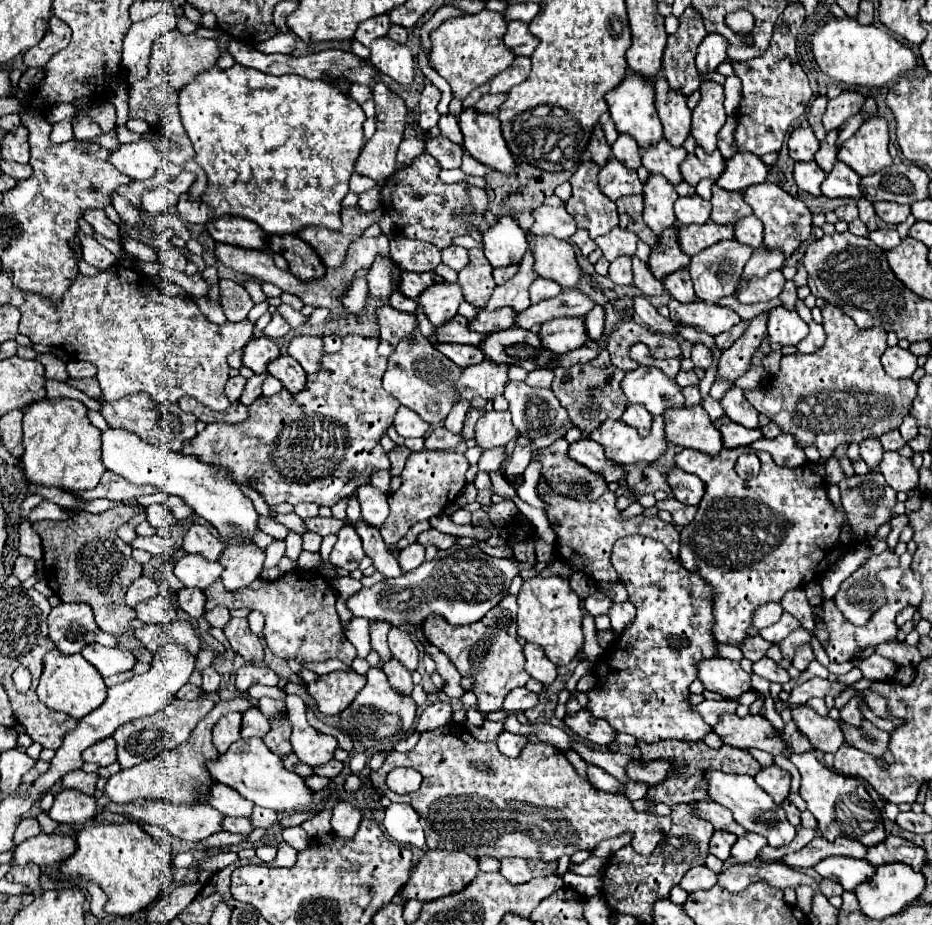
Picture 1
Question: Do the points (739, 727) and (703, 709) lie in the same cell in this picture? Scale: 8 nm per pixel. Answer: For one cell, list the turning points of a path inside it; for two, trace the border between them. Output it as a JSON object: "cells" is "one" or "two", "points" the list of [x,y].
{"cells":"two","points":[[712,727],[716,726],[717,721],[719,721],[720,716],[723,713],[736,713]]}

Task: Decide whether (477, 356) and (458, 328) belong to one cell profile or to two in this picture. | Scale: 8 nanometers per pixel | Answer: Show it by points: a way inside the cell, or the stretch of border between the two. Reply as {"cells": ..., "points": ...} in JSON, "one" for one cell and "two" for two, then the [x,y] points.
{"cells":"two","points":[[438,343],[454,343],[479,346]]}

